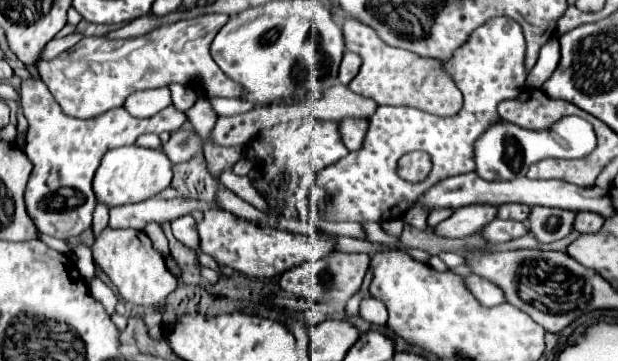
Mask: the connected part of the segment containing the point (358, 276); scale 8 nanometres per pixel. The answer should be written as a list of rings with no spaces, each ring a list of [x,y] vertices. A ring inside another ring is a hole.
[[[331,252],[317,262],[303,262],[281,274],[279,286],[289,290],[291,294],[319,302],[319,304],[347,304],[351,296],[355,296],[363,284],[367,270],[367,254],[347,254],[347,252]]]

